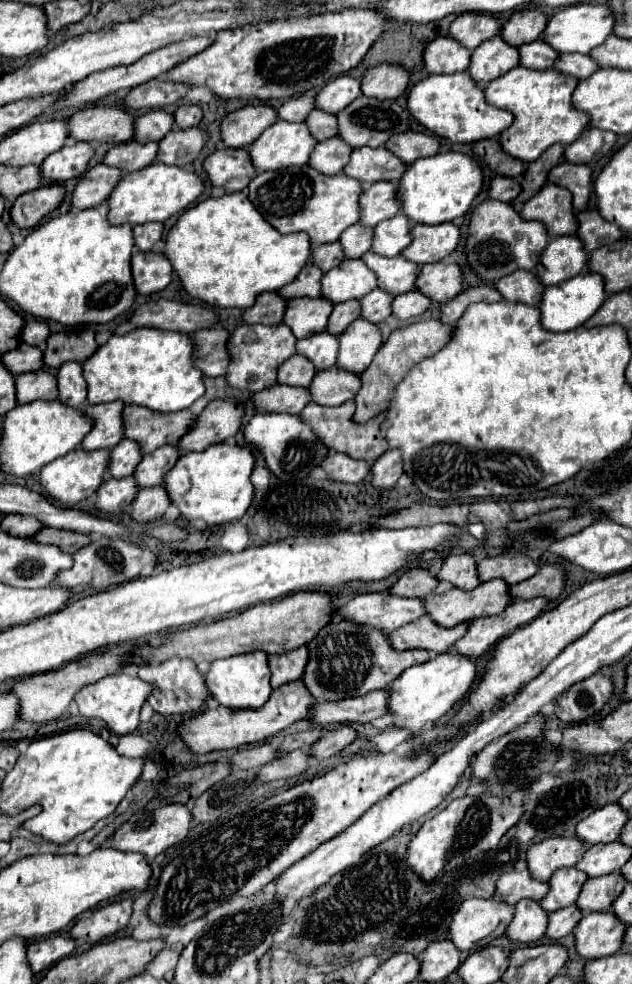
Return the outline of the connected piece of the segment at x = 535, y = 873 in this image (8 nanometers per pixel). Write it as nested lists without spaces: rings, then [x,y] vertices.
[[[547,838],[527,850],[527,868],[535,880],[547,882],[559,868],[575,866],[585,850],[577,838]]]

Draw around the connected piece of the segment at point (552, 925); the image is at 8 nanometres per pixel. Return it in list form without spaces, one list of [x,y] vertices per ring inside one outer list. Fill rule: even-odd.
[[[575,904],[555,910],[549,914],[549,924],[547,924],[545,936],[551,940],[559,940],[559,938],[567,936],[577,926],[579,920],[581,920],[581,910]]]

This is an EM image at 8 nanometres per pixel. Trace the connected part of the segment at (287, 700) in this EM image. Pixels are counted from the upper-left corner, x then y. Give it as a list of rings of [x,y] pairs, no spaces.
[[[303,680],[297,682],[289,682],[281,688],[275,688],[271,698],[257,710],[249,712],[229,712],[229,708],[221,708],[217,706],[215,710],[205,710],[203,714],[183,722],[179,726],[179,734],[183,738],[183,742],[199,754],[211,752],[211,750],[227,750],[227,748],[237,748],[243,744],[255,744],[255,742],[263,742],[267,738],[271,738],[273,734],[289,728],[293,722],[303,720],[309,716],[309,708],[313,708],[315,700],[313,694],[305,688]]]

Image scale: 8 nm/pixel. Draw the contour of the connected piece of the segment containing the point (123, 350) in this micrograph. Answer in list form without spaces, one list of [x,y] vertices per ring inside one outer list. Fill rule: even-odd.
[[[139,328],[125,336],[111,336],[105,346],[99,346],[95,354],[83,362],[83,376],[87,380],[89,404],[119,398],[125,404],[145,406],[155,412],[179,412],[187,410],[205,394],[203,376],[193,366],[191,336],[155,328]]]

